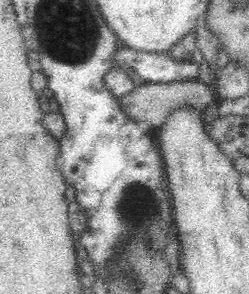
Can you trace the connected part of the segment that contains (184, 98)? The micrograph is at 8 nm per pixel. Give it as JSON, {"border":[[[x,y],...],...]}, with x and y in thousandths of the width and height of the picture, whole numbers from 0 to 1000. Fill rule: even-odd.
{"border":[[[787,269],[667,286],[578,282],[522,310],[514,323],[474,333],[474,347],[498,367],[514,401],[530,401],[538,415],[582,412],[602,422],[602,432],[643,435],[675,412],[675,398],[691,398],[691,384],[715,378],[715,371],[803,374],[827,367],[839,354],[867,350],[867,320],[851,289],[827,289],[827,282],[787,276]]]}

